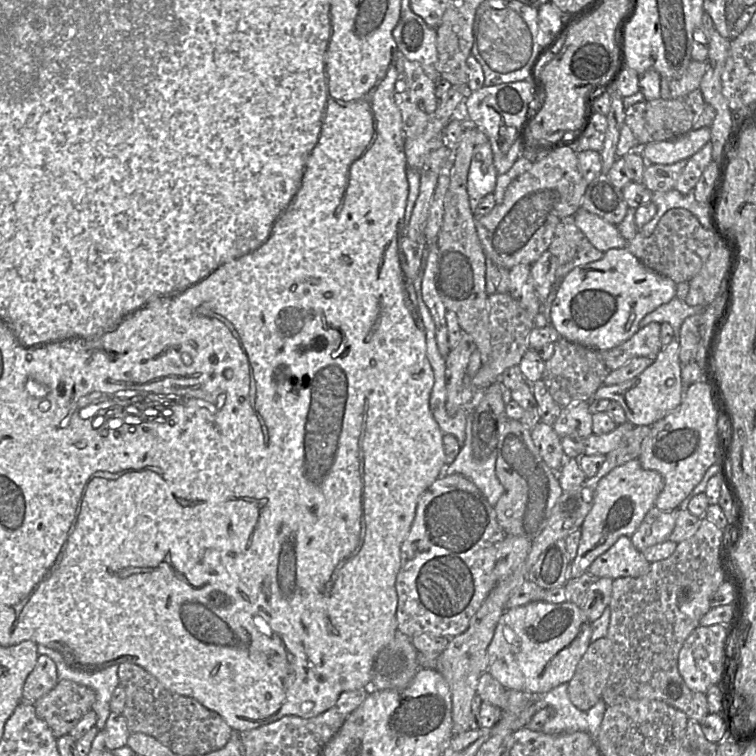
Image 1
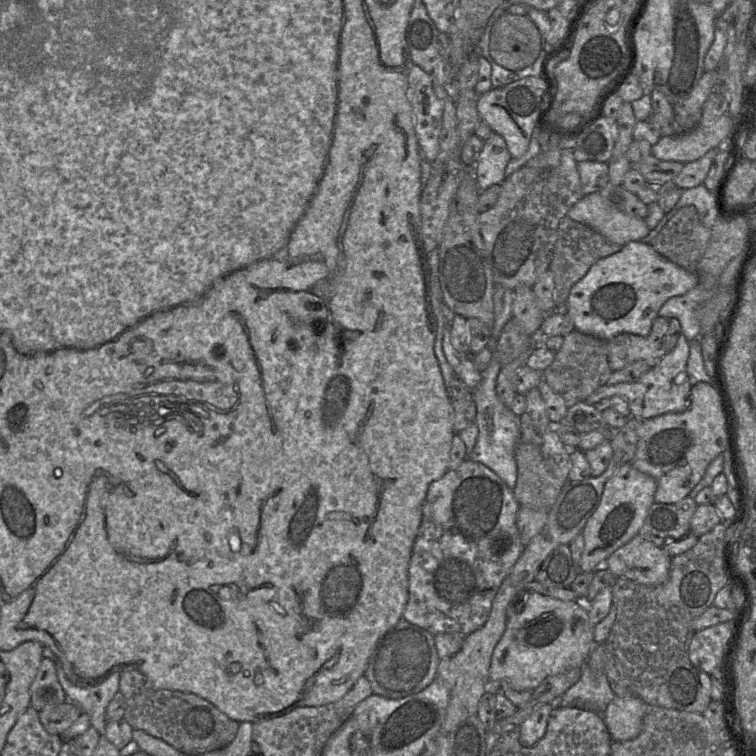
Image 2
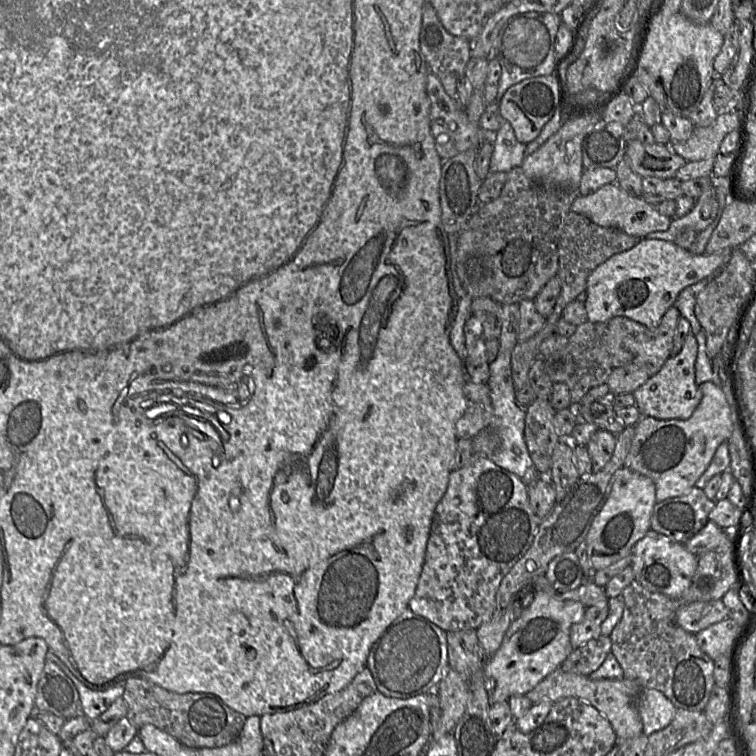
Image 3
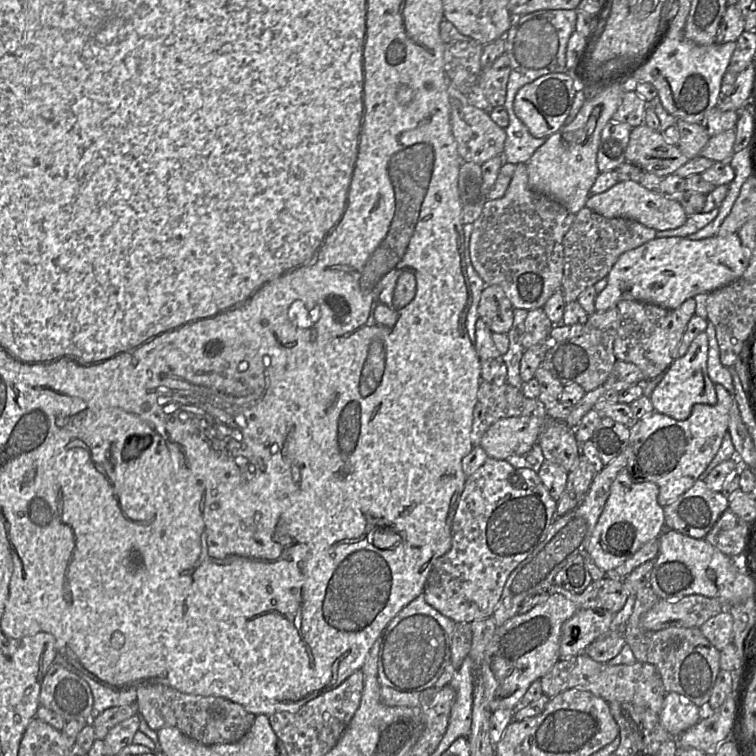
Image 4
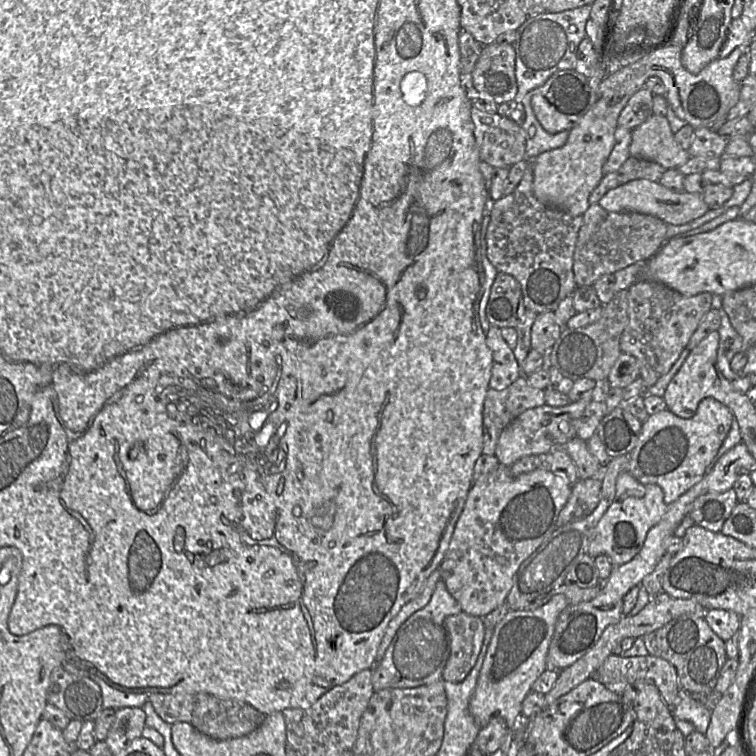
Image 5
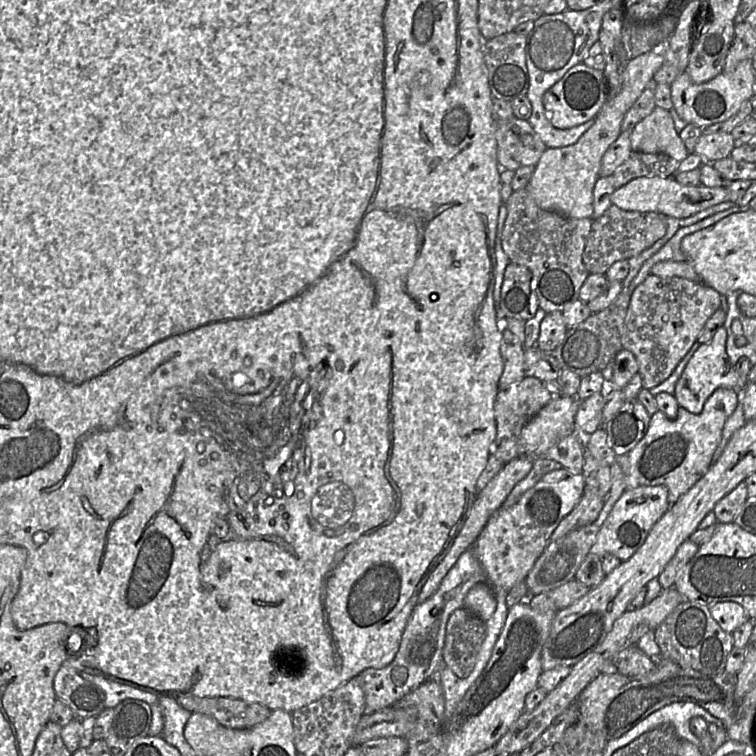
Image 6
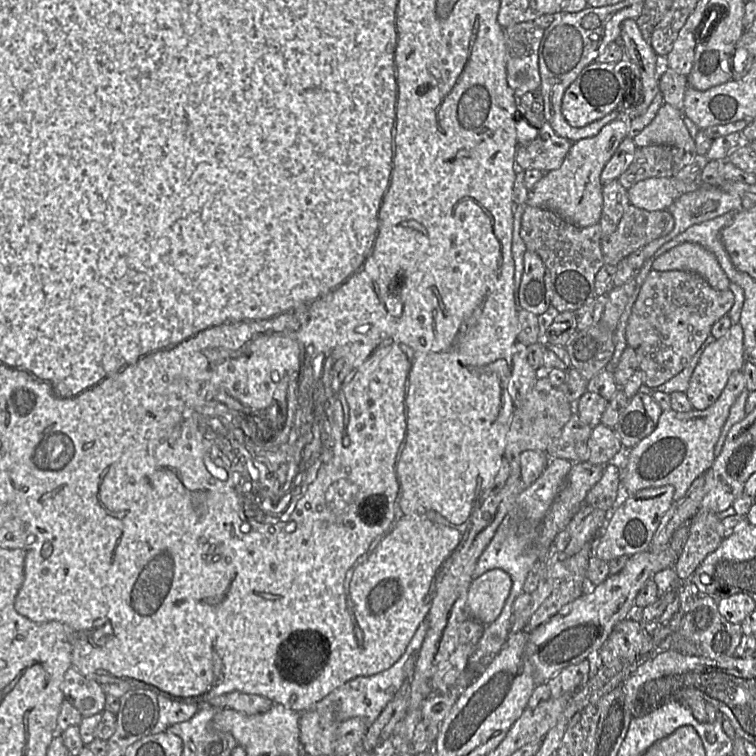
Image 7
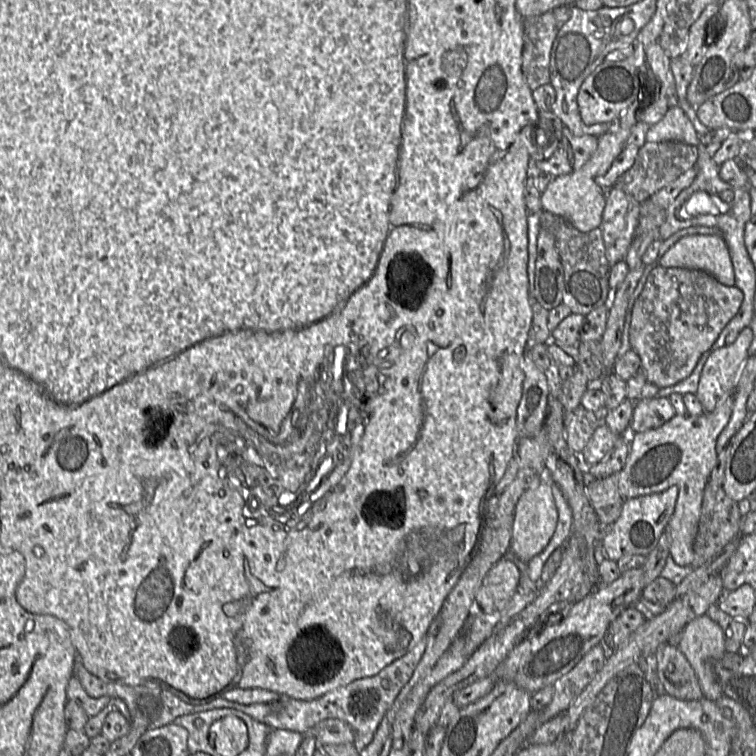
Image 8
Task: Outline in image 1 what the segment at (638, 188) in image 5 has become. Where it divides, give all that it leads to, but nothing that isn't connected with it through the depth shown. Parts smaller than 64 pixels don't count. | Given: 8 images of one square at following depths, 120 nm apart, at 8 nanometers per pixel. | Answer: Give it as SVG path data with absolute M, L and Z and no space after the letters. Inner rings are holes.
M581 208L573 216L575 225L599 251L605 253L610 249L626 248L628 241L620 234L617 225Z

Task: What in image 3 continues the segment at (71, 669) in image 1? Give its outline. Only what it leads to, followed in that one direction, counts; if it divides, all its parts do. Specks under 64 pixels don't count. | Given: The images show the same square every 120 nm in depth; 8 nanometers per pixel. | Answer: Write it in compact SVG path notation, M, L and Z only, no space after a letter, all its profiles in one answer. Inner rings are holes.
M48 649L46 661L52 662L71 679L80 695L81 713L91 722L97 719L109 706L124 693L125 683L121 682L106 690L92 690L78 681L60 659Z

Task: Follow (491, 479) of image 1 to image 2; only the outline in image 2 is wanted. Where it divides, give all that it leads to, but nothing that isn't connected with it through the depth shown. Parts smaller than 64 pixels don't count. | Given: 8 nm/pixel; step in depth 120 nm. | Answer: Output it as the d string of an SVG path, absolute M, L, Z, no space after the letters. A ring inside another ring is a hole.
M493 359L481 372L481 382L473 390L476 404L474 423L478 427L478 436L469 459L480 462L495 472L510 488L514 488L517 481L517 463L515 448L521 440L520 416L514 414L498 397L496 381L501 370L501 364Z

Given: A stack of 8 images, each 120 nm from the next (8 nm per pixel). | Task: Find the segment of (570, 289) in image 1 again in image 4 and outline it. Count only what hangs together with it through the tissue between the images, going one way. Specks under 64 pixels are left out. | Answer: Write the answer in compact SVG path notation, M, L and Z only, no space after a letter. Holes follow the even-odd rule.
M737 233L701 240L689 240L686 237L656 238L618 258L606 277L606 287L595 299L595 311L607 311L623 300L674 310L697 294L710 293L737 280L748 263L749 251L743 248Z

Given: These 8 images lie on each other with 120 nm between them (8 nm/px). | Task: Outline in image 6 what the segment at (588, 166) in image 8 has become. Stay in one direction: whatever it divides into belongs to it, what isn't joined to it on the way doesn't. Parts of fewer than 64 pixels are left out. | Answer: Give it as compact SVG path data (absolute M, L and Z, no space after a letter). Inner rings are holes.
M664 47L653 49L629 60L620 73L620 91L603 105L594 118L593 125L575 144L546 149L535 166L534 173L526 187L541 209L556 212L568 219L592 218L593 190L599 178L602 158L621 134L622 121L627 111L647 87L653 89L654 74L664 62Z

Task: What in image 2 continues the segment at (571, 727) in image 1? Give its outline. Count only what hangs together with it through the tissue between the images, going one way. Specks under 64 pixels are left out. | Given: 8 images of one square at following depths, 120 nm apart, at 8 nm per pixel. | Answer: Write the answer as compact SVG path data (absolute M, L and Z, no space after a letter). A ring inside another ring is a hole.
M586 664L581 667L581 678L561 696L551 702L552 709L575 707L603 714L615 697L605 672L597 672Z

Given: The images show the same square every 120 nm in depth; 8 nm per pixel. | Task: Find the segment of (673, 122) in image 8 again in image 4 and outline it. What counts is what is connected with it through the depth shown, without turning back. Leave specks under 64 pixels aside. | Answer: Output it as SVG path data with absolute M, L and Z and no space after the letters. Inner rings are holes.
M643 123L631 129L625 159L661 178L674 174L689 160L677 145L667 143L661 132Z

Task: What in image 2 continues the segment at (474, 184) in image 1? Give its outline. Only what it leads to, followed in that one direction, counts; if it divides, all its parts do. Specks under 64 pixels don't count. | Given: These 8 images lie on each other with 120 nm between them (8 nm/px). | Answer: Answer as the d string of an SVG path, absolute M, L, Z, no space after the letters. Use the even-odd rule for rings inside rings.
M493 133L485 141L475 166L471 167L479 191L494 184L501 184L506 178L505 168L511 155L505 140L499 134Z

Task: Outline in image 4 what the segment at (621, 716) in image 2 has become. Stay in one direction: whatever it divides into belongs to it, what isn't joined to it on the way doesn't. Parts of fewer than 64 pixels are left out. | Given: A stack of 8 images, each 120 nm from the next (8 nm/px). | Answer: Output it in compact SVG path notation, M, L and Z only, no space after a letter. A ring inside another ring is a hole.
M667 692L658 713L662 726L674 736L679 736L699 722L700 707L676 692Z

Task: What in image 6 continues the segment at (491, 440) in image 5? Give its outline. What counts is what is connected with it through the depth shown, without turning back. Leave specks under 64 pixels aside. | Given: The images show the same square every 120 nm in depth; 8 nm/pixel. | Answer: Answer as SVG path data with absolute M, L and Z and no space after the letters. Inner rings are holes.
M526 375L520 382L507 389L499 389L494 404L497 432L489 448L490 455L502 460L504 464L518 457L519 436L522 428L552 399L553 395L545 382L531 375Z

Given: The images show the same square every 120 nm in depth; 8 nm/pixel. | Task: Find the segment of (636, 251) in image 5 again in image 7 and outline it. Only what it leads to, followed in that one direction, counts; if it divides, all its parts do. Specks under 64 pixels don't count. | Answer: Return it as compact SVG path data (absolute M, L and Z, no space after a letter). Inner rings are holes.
M630 205L616 230L604 239L601 250L604 264L618 263L651 241L667 235L674 227L674 219L667 210L647 211Z

